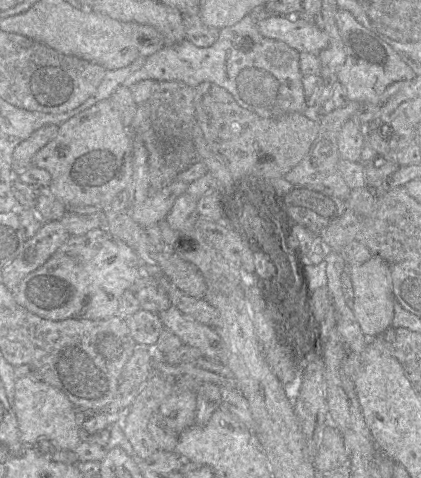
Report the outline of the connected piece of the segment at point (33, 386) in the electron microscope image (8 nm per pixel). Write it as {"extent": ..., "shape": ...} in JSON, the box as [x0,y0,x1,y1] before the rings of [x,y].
{"extent":[13,379,82,452],"shape":[[[17,379],[13,409],[23,445],[33,446],[41,440],[49,440],[56,452],[74,451],[82,442],[79,438],[80,427],[76,421],[76,408],[59,389],[43,380]]]}

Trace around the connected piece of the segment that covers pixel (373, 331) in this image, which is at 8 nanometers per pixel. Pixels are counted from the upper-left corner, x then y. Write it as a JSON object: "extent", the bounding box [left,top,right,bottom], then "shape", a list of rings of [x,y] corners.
{"extent":[348,256,395,339],"shape":[[[372,256],[361,265],[348,266],[348,272],[354,290],[353,312],[363,334],[373,339],[391,327],[394,317],[395,302],[392,296],[390,264],[377,256]]]}

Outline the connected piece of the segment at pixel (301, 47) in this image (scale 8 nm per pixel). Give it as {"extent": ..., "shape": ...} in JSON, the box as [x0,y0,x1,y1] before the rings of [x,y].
{"extent":[257,15,329,55],"shape":[[[272,15],[259,20],[257,27],[262,36],[284,42],[299,53],[319,55],[329,45],[328,35],[310,19]]]}

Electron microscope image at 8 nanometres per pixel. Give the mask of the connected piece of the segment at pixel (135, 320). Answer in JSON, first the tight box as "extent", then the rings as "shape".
{"extent":[125,310,163,346],"shape":[[[139,310],[125,319],[125,324],[137,345],[155,346],[163,330],[159,314]]]}

